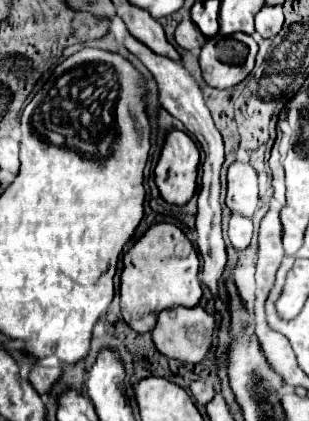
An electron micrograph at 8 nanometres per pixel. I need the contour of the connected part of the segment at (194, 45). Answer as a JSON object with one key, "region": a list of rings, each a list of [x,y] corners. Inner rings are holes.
{"region":[[[183,19],[177,25],[177,29],[175,29],[175,41],[179,43],[179,47],[183,47],[187,51],[195,51],[195,49],[203,47],[203,43],[207,41],[207,37],[195,27],[193,21]]]}

